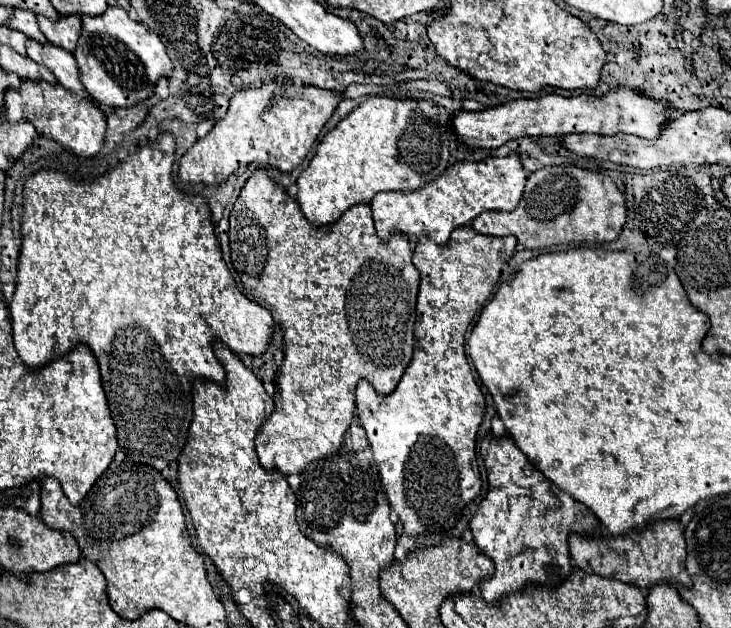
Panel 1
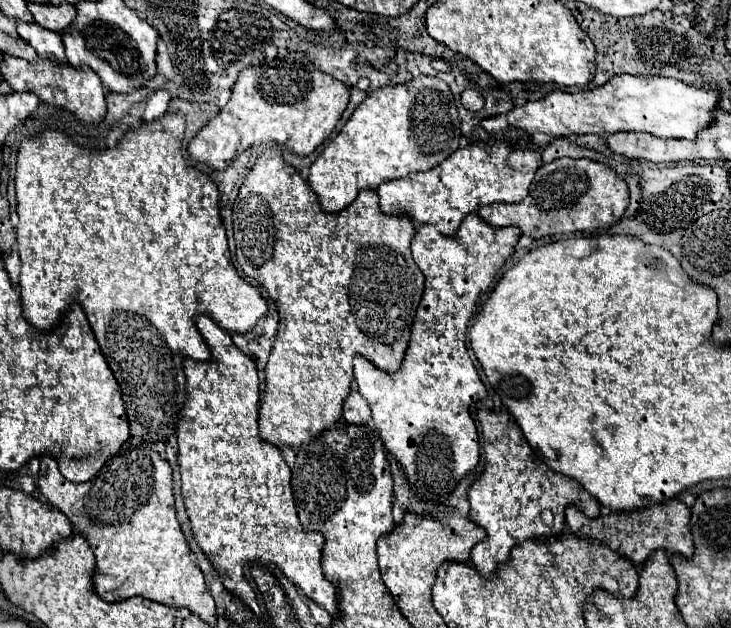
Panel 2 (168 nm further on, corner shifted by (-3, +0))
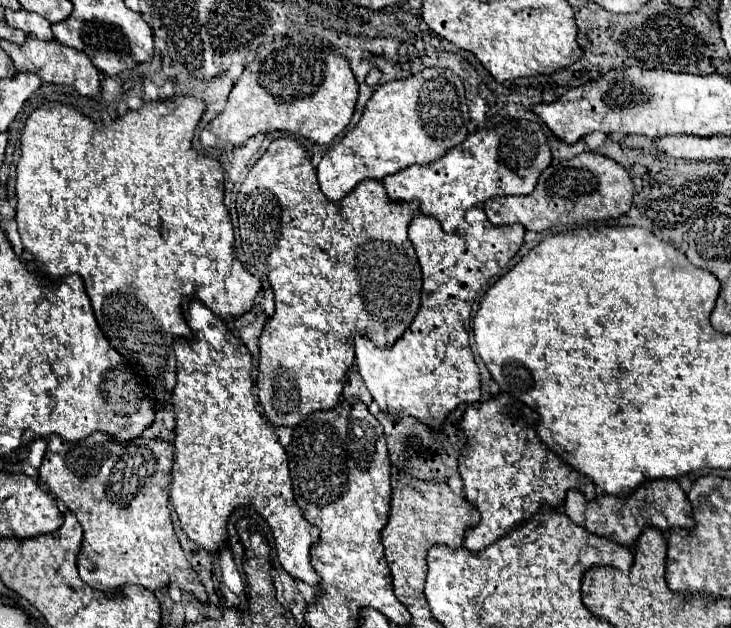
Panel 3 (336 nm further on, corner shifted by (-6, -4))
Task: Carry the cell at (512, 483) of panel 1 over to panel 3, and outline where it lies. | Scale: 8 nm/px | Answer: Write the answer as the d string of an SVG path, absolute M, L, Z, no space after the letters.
M507 392L497 394L495 398L481 402L477 408L467 408L459 428L467 436L467 446L459 454L459 474L463 480L463 492L465 498L481 512L481 522L473 528L467 528L465 532L465 548L471 552L479 552L487 548L493 540L499 536L505 536L513 526L517 526L523 520L529 520L539 506L551 506L557 508L565 500L565 492L569 488L579 488L589 500L595 498L595 486L593 482L581 474L579 470L567 466L559 456L555 456L537 436L537 412L531 410L521 400L513 398Z

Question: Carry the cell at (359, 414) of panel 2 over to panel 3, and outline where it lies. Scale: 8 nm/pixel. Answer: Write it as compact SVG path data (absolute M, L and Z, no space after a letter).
M349 368L349 372L347 372L347 384L343 386L343 396L347 400L363 400L365 404L369 404L373 400L367 386L363 384L363 378L359 376L357 368Z

